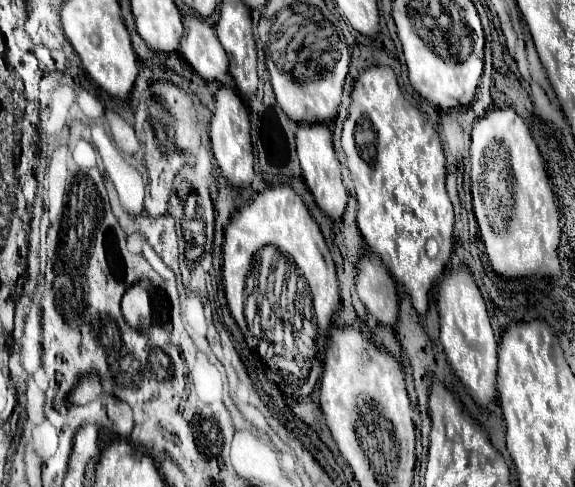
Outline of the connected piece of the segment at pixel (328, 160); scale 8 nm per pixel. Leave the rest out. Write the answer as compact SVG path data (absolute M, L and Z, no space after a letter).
M301 124L297 128L295 142L297 142L299 164L303 170L303 180L305 180L307 188L311 190L317 206L321 208L321 212L327 218L339 220L347 208L349 192L347 192L343 178L341 178L341 166L339 166L339 160L335 156L335 150L333 150L333 140L331 140L329 128L323 124Z

